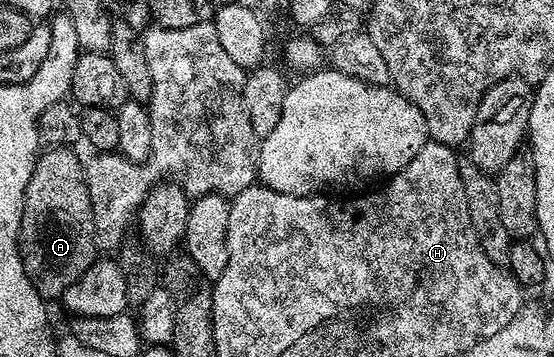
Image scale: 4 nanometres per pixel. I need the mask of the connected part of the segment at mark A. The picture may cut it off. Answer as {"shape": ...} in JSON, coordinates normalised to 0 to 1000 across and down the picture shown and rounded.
{"shape":[[[132,412],[76,420],[67,437],[42,563],[31,695],[38,703],[52,784],[83,843],[108,840],[128,798],[141,793],[179,714],[171,686],[164,552],[153,504],[153,457],[135,426]]]}

